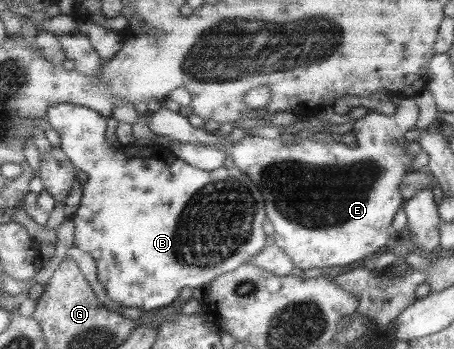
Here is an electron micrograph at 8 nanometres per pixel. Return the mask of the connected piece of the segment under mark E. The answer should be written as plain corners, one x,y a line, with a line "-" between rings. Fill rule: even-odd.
401,97
393,115
386,116
369,111
359,120
352,122
354,147
341,142
315,140
312,134
304,133
280,135
272,139
245,135
241,140
231,142
228,136
217,136
191,126
187,118
177,112
161,107
154,113
149,113
142,107
127,102
115,104
110,117
119,123
145,125
153,135
168,137
169,140
179,143
215,147
217,151
233,159
232,167
237,167
241,173
245,173
246,179
253,182
260,191
266,219
273,228
270,237
275,241
276,247
289,257
295,268
309,270
317,267
343,267
355,262
360,264
388,249
393,216
402,209
404,203
399,194
399,184
403,175
410,172
409,164
414,158
407,152
408,142
403,140
403,134
415,125
418,113
419,109
410,97

